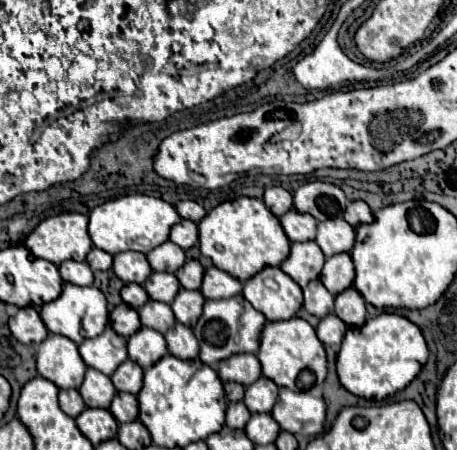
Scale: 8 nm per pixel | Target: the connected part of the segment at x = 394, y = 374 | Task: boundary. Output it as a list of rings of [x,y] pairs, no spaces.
[[[384,313],[366,321],[360,327],[350,327],[338,353],[336,369],[340,383],[362,399],[384,401],[394,393],[402,391],[424,367],[428,359],[428,347],[422,331],[406,317]]]

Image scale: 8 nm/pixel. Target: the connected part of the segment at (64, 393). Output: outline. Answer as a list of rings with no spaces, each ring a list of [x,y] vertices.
[[[62,389],[60,391],[60,409],[72,417],[78,417],[86,409],[86,403],[84,403],[82,395],[78,393],[78,389]]]

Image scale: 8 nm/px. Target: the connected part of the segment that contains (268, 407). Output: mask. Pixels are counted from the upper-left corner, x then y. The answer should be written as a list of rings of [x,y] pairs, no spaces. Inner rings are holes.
[[[260,377],[256,383],[246,387],[244,405],[250,413],[270,413],[278,397],[278,385],[268,377]]]

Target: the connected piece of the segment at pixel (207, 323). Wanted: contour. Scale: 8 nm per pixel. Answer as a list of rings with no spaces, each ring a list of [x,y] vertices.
[[[242,295],[230,297],[230,299],[208,299],[204,303],[204,313],[194,327],[194,335],[200,343],[200,359],[202,363],[208,363],[210,367],[216,367],[216,363],[238,355],[238,353],[258,353],[260,347],[260,335],[264,329],[266,317],[256,311]]]

